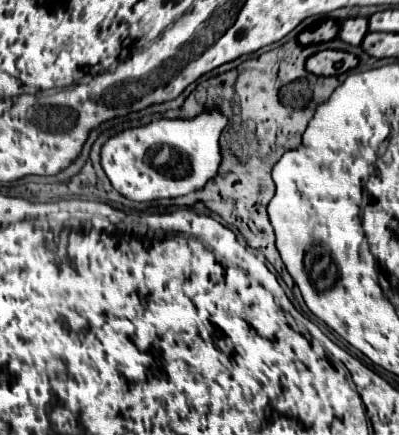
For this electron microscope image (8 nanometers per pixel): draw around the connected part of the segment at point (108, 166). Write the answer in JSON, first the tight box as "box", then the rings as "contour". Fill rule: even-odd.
{"box":[101,112,227,202],"contour":[[[205,112],[193,120],[155,120],[149,126],[125,130],[109,138],[101,148],[101,166],[111,182],[111,186],[129,200],[151,202],[161,198],[175,198],[205,186],[203,180],[211,180],[217,174],[221,154],[219,154],[219,134],[227,120],[219,112]]]}

